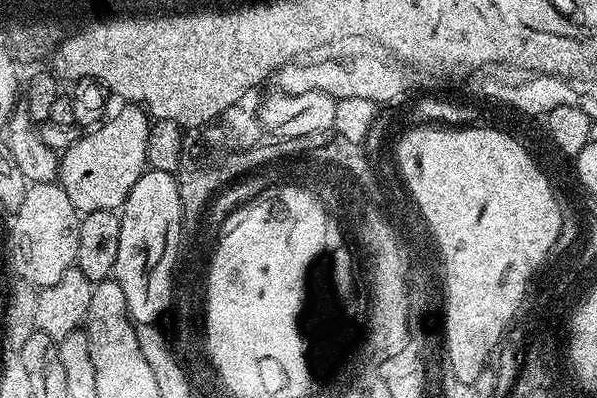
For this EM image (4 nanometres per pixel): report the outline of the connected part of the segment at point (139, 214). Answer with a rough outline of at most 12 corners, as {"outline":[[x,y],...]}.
{"outline":[[146,169],[119,214],[112,278],[157,323],[182,218],[176,174]]}

